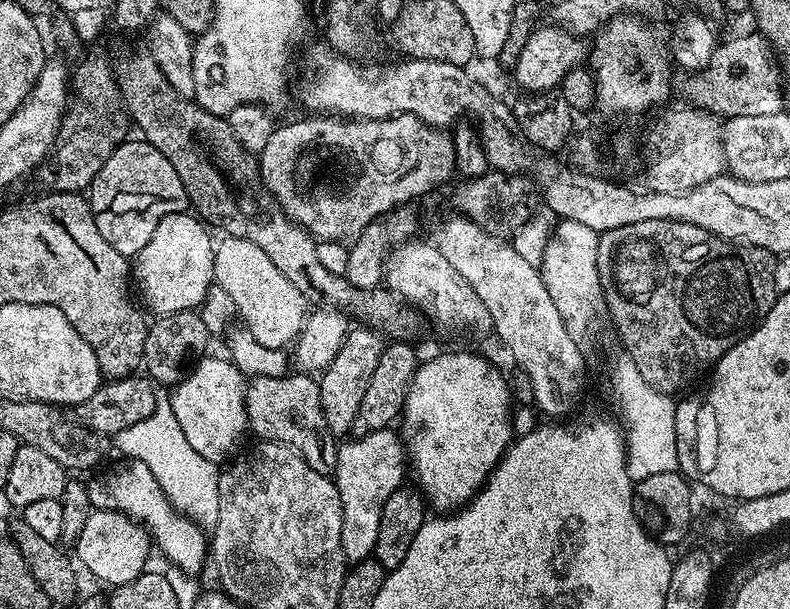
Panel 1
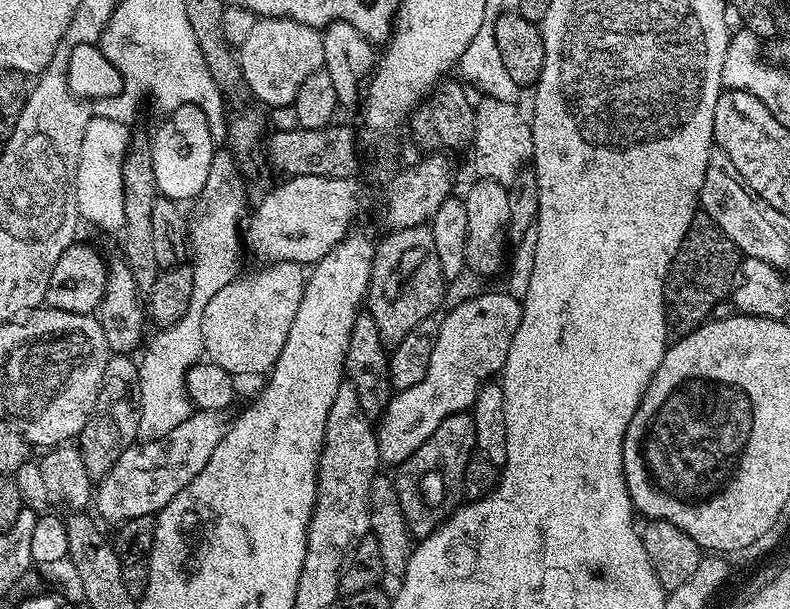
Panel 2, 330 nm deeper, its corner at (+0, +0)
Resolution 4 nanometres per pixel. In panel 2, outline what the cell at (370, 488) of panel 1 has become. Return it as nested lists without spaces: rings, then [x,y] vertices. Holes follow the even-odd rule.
[[[506,290],[480,292],[457,308],[443,313],[444,321],[434,342],[434,354],[430,354],[430,366],[426,378],[418,386],[401,388],[392,397],[384,413],[375,425],[376,442],[381,461],[385,465],[400,465],[410,458],[438,426],[450,414],[471,409],[480,387],[495,374],[503,373],[506,354],[510,354],[510,342],[514,342],[514,330],[522,322],[523,303],[515,300]]]

